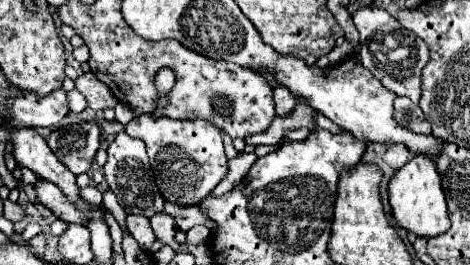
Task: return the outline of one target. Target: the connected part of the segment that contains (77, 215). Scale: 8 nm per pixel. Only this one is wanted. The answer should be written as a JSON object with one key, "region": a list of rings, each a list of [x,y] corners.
{"region":[[[39,180],[37,186],[35,186],[35,192],[37,192],[41,204],[47,206],[57,218],[61,218],[61,220],[65,220],[69,224],[81,224],[81,226],[89,224],[91,214],[77,208],[73,202],[69,202],[55,184]]]}

